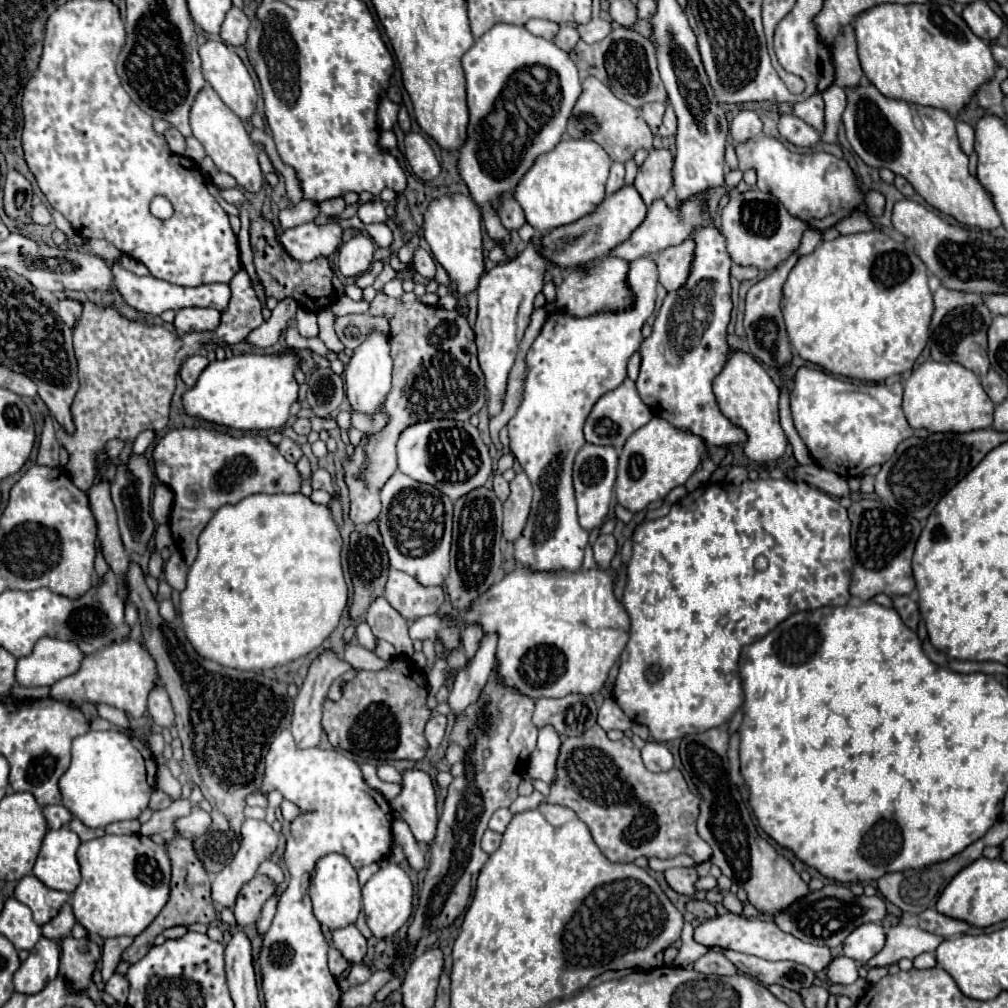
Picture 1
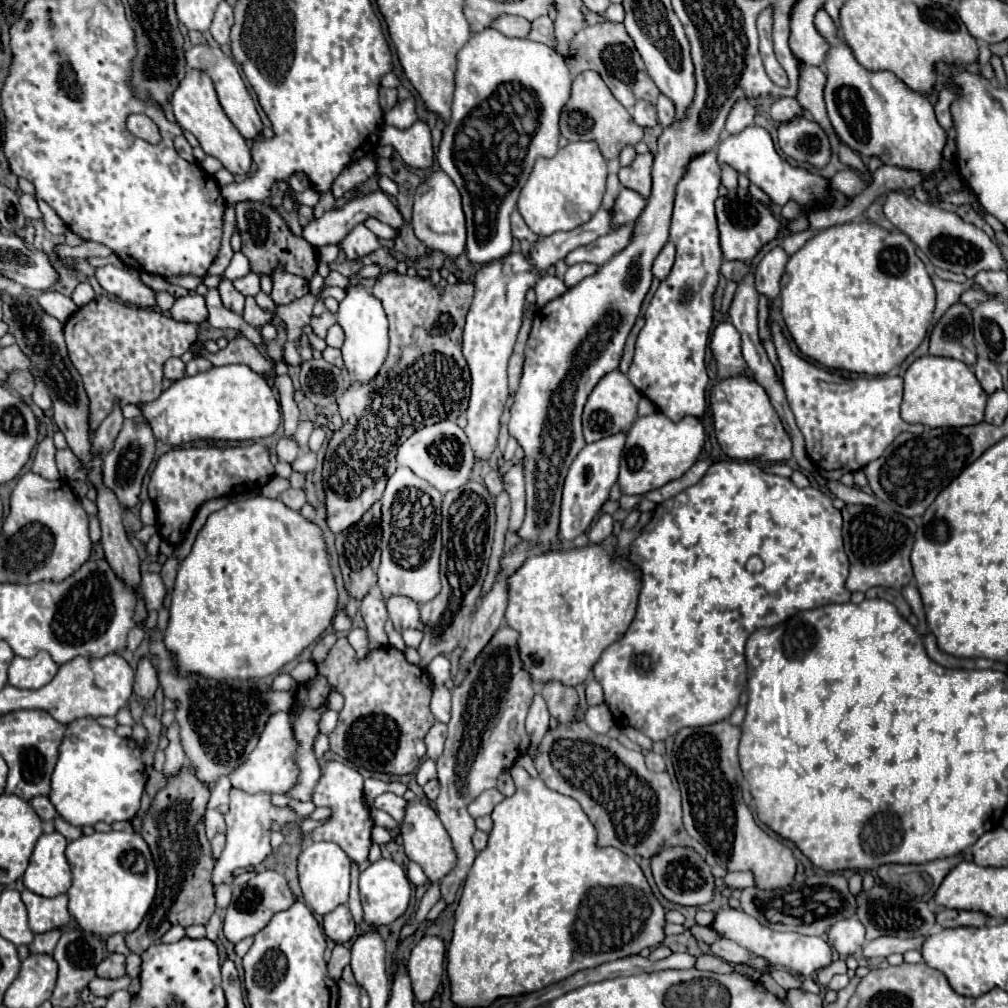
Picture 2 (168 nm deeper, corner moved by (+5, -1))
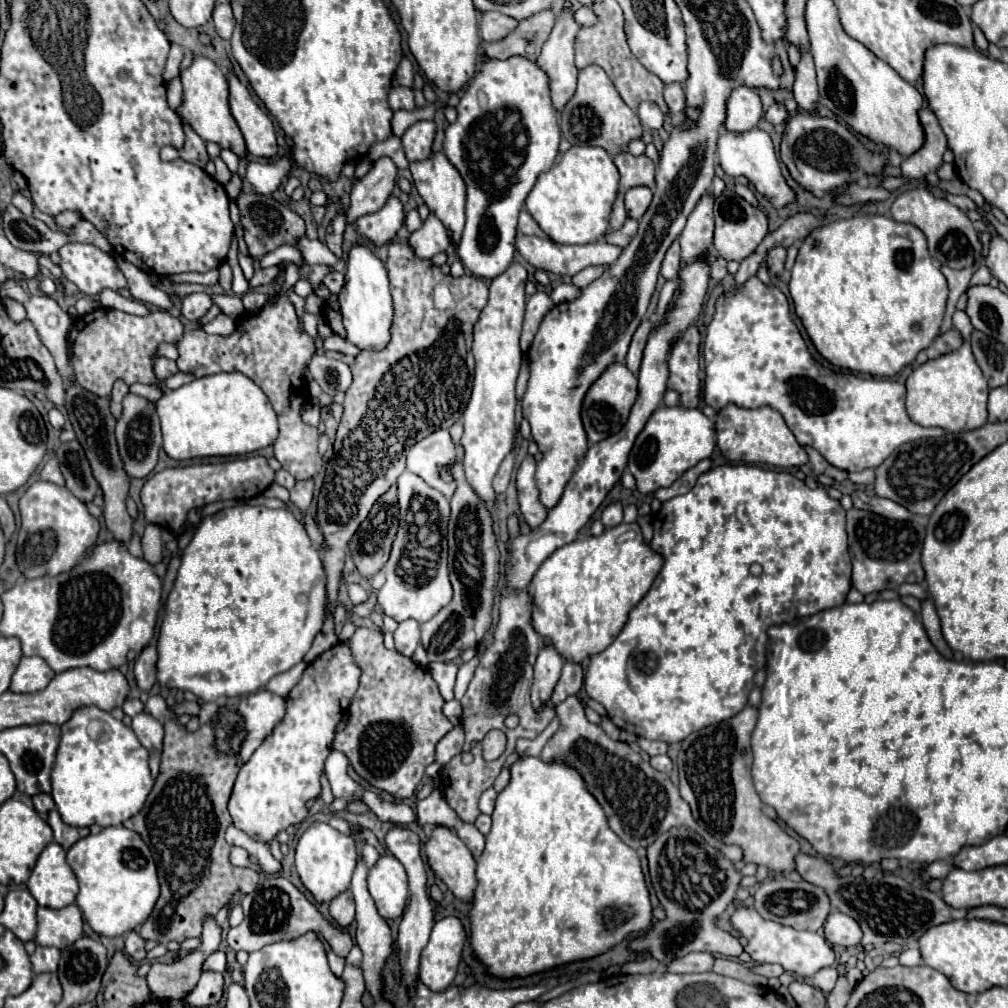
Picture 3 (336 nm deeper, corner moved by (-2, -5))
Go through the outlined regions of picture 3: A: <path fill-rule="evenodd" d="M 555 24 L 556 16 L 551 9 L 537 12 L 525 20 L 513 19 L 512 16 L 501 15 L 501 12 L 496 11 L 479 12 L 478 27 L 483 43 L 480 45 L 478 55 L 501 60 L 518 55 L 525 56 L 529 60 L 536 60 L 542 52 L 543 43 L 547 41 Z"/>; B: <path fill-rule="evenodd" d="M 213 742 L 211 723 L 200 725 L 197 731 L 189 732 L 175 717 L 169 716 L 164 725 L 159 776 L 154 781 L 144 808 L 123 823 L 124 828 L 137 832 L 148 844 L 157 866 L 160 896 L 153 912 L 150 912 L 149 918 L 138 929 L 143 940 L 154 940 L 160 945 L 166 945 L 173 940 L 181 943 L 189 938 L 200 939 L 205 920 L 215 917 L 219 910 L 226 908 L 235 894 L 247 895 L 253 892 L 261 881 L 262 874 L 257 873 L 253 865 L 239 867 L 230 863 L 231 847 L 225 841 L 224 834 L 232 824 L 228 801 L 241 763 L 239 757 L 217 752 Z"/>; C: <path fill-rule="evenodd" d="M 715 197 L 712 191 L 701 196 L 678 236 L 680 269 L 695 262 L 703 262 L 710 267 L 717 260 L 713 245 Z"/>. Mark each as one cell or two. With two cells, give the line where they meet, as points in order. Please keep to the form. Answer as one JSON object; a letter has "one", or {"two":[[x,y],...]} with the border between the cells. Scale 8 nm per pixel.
{"A":{"two":[[520,20],[507,35],[499,40],[483,42]]},"B":"one","C":"one"}

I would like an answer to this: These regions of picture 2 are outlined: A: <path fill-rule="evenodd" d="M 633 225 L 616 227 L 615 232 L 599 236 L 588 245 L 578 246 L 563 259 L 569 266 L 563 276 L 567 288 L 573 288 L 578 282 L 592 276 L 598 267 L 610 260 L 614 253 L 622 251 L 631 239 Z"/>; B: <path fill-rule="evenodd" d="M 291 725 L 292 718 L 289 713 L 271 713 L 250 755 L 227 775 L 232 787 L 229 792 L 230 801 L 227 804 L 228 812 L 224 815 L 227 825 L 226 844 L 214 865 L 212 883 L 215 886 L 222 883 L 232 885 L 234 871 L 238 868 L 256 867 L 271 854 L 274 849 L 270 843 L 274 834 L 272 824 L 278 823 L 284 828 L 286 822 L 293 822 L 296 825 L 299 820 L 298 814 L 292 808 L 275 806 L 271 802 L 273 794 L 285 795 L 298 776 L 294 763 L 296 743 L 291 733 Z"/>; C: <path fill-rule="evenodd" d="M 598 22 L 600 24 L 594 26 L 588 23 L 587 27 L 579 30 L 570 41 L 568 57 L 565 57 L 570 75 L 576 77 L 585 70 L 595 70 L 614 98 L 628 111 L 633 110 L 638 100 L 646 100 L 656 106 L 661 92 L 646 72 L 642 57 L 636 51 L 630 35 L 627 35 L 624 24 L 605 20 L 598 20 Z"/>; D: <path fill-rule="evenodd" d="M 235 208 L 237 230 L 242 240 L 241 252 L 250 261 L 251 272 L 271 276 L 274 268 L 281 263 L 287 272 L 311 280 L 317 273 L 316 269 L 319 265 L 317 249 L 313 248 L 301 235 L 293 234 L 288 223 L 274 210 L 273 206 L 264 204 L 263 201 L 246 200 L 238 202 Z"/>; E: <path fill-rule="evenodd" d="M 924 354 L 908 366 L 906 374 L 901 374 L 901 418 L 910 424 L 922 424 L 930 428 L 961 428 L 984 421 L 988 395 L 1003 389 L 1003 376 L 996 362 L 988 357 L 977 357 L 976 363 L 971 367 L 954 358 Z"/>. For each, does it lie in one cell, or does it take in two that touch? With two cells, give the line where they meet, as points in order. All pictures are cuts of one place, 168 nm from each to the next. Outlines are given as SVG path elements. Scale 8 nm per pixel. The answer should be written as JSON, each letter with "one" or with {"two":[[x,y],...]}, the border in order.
{"A":{"two":[[598,266],[589,262],[578,262],[573,263],[569,267]]},"B":{"two":[[232,786],[243,788],[249,792],[267,790],[273,793]]},"C":"one","D":"one","E":{"two":[[973,367],[973,373],[979,385],[988,394]]}}

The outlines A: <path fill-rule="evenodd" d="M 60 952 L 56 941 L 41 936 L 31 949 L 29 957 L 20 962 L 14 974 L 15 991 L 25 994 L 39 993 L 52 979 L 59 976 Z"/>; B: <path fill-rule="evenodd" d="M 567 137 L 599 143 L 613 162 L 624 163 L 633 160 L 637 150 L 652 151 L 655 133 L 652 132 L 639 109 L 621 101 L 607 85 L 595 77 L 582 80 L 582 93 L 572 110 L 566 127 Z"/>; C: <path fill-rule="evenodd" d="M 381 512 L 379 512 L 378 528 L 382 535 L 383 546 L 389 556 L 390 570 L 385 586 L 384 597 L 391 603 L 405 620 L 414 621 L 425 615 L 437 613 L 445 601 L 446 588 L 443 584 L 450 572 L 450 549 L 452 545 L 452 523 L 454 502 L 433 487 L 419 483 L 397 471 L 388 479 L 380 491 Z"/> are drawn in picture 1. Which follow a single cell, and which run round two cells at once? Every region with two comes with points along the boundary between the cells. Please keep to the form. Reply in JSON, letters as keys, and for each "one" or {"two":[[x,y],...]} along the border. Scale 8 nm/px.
{"A":"one","B":"one","C":{"two":[[390,568],[403,570],[425,585],[442,585]]}}

